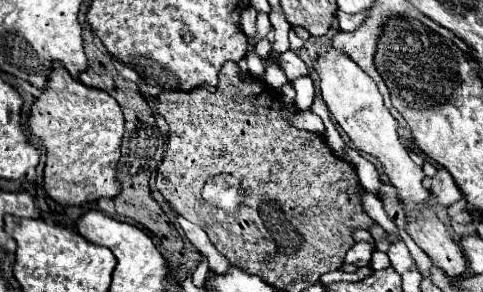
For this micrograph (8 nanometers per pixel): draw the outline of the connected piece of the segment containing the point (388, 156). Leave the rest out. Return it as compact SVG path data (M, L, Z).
M330 48L324 54L312 58L312 68L320 76L320 88L322 88L322 98L332 112L332 118L336 124L342 126L342 130L352 138L354 146L380 158L384 164L384 172L388 174L390 182L398 188L400 200L406 208L408 216L408 234L416 240L416 244L432 258L436 266L440 266L446 276L464 276L466 272L466 258L462 254L462 248L458 242L446 232L444 224L436 218L434 210L428 204L428 190L422 188L422 178L424 172L420 166L416 166L408 150L402 146L398 138L398 122L396 118L388 112L388 108L382 102L382 94L376 88L376 82L344 52L338 48Z

